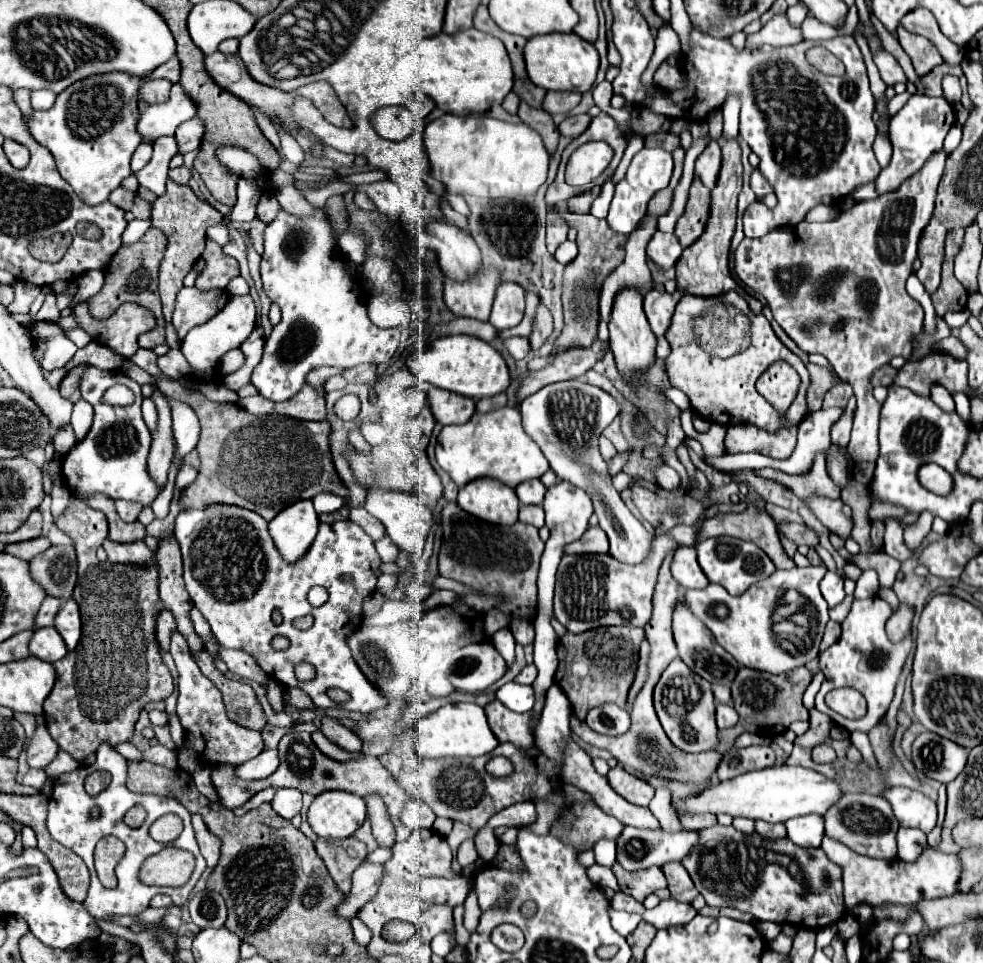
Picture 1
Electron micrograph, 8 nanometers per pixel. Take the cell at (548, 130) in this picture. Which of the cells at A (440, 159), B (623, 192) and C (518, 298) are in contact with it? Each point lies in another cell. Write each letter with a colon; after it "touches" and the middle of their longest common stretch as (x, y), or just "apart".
A: touches (539, 135)
B: apart
C: apart

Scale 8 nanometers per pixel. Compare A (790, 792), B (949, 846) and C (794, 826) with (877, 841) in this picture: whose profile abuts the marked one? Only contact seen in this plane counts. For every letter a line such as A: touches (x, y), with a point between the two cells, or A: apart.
A: touches (833, 805)
B: apart
C: touches (824, 825)

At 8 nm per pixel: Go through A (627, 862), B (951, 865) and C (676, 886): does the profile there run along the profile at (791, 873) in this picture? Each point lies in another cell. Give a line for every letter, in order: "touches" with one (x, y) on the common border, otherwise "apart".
A: touches (693, 847)
B: touches (841, 875)
C: touches (689, 876)

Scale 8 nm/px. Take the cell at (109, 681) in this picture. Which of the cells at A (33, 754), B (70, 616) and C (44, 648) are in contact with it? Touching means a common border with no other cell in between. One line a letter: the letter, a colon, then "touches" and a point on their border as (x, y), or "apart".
A: touches (52, 737)
B: touches (81, 623)
C: touches (60, 658)

